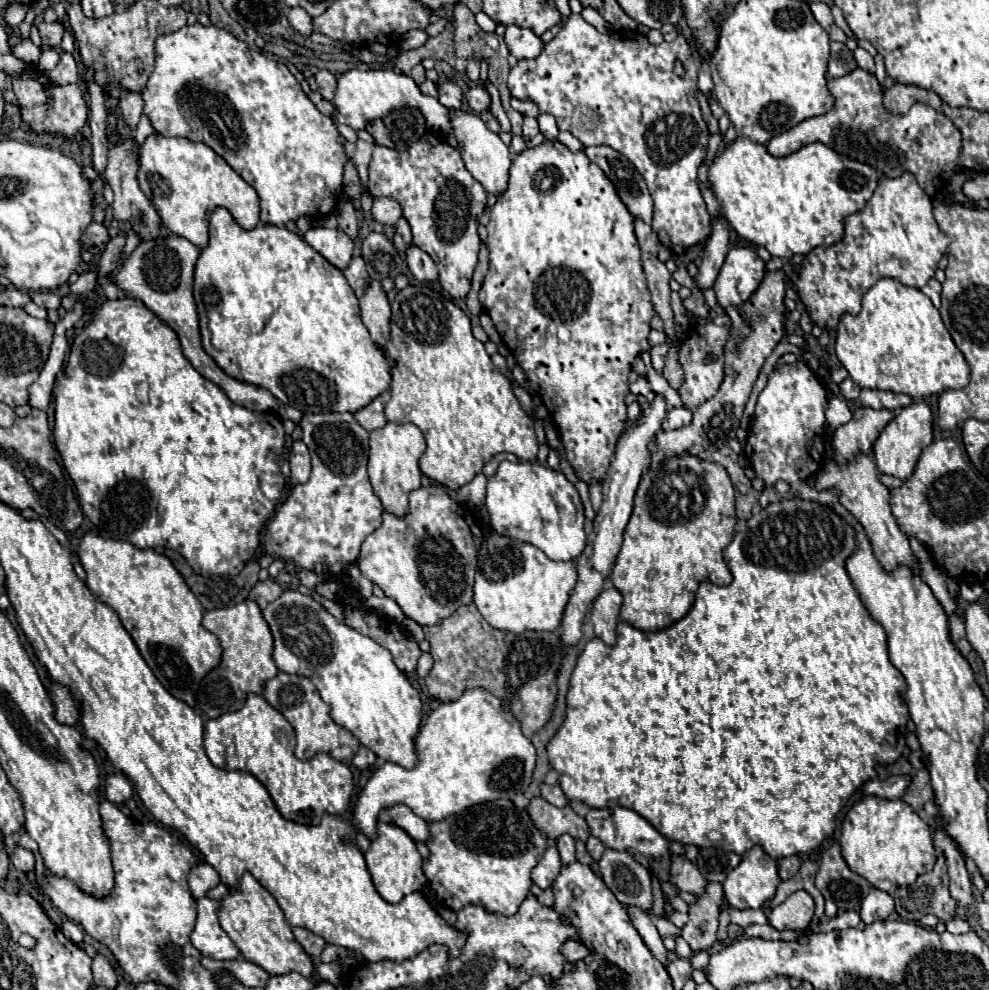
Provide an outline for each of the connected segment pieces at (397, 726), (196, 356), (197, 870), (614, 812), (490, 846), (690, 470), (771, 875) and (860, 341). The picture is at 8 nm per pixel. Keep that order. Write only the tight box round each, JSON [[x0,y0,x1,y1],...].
[[262,589,422,767],[114,235,278,411],[188,863,220,899],[586,807,672,877],[422,799,548,915],[610,453,734,631],[724,845,780,909],[836,279,970,399]]

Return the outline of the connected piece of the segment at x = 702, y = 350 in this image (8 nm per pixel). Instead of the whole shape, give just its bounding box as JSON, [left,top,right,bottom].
[680,323,728,409]

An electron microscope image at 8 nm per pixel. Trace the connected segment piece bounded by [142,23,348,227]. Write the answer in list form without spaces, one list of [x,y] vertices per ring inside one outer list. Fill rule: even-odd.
[[[186,25],[182,27],[180,31],[172,33],[172,35],[162,35],[160,39],[156,39],[156,65],[154,65],[154,71],[148,79],[148,85],[146,89],[142,91],[142,97],[144,97],[144,113],[150,117],[154,129],[164,135],[164,137],[186,137],[190,141],[198,141],[198,143],[204,143],[208,145],[210,149],[214,149],[220,157],[226,159],[226,163],[236,171],[240,173],[240,177],[250,183],[256,191],[258,191],[258,197],[260,197],[260,219],[264,223],[272,223],[272,225],[278,225],[278,227],[284,227],[286,223],[290,221],[298,221],[300,217],[324,217],[324,215],[330,215],[334,213],[336,205],[338,205],[338,199],[342,195],[342,175],[344,175],[344,165],[348,161],[346,153],[344,153],[344,137],[338,133],[338,127],[334,123],[332,117],[326,117],[322,115],[314,103],[308,99],[308,95],[302,91],[300,83],[296,81],[296,77],[290,73],[290,69],[284,65],[284,63],[278,63],[274,59],[268,59],[264,53],[260,51],[254,51],[250,49],[244,41],[238,41],[232,33],[220,29],[220,27],[214,27],[214,25]]]

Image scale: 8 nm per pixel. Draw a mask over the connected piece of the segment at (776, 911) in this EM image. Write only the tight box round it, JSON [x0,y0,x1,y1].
[768,891,814,931]

